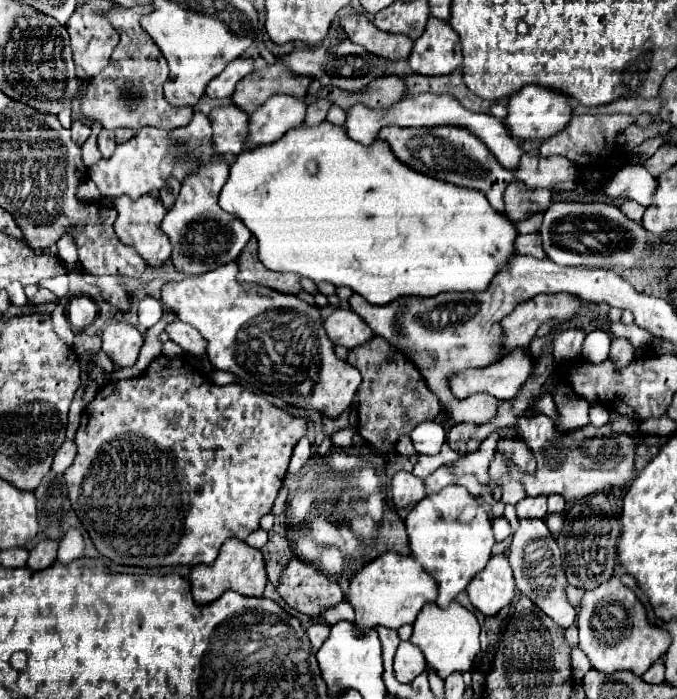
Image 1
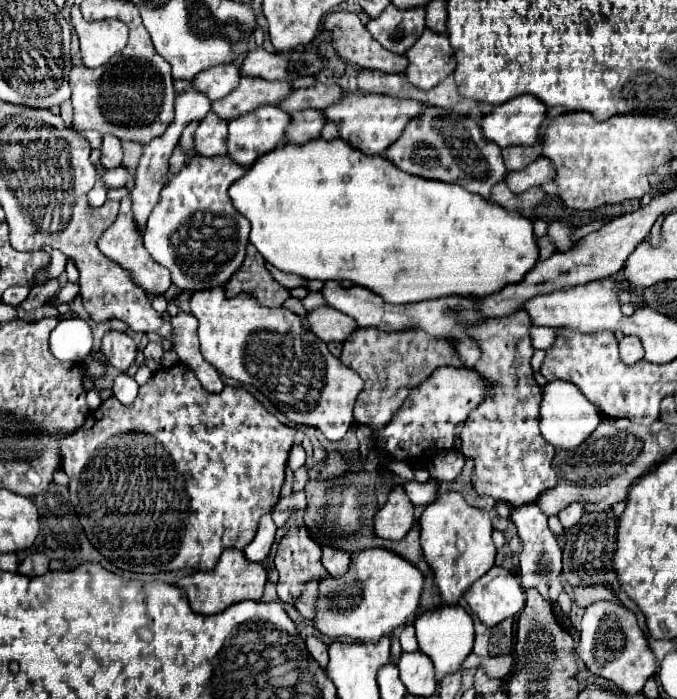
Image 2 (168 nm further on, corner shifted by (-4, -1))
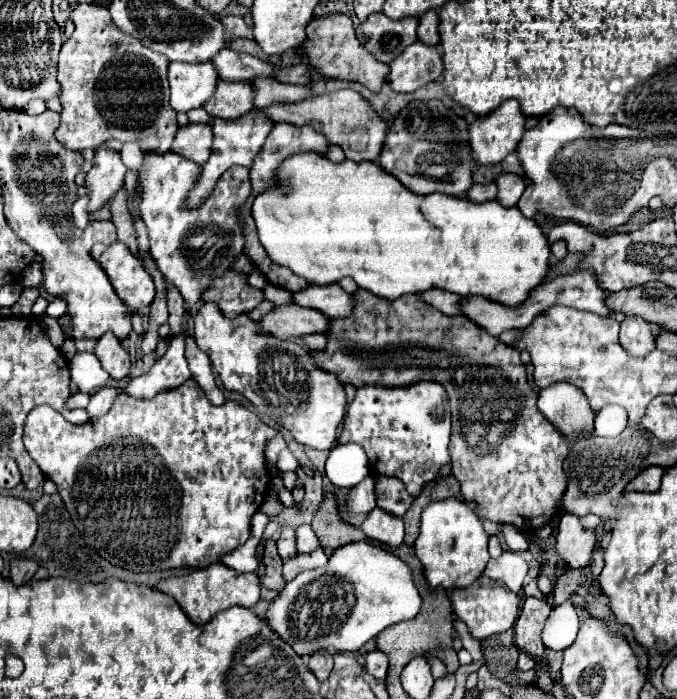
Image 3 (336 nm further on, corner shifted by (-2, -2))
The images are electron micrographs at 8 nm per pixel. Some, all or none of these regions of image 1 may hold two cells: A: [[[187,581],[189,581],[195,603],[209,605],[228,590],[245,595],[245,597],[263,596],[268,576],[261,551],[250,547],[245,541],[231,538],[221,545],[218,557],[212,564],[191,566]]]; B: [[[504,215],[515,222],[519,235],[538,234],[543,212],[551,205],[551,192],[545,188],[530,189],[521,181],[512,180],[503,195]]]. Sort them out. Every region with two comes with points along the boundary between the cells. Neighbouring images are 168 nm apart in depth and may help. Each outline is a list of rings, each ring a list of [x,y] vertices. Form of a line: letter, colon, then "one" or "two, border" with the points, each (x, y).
A: one
B: two, border (542, 212), (535, 212), (515, 222)

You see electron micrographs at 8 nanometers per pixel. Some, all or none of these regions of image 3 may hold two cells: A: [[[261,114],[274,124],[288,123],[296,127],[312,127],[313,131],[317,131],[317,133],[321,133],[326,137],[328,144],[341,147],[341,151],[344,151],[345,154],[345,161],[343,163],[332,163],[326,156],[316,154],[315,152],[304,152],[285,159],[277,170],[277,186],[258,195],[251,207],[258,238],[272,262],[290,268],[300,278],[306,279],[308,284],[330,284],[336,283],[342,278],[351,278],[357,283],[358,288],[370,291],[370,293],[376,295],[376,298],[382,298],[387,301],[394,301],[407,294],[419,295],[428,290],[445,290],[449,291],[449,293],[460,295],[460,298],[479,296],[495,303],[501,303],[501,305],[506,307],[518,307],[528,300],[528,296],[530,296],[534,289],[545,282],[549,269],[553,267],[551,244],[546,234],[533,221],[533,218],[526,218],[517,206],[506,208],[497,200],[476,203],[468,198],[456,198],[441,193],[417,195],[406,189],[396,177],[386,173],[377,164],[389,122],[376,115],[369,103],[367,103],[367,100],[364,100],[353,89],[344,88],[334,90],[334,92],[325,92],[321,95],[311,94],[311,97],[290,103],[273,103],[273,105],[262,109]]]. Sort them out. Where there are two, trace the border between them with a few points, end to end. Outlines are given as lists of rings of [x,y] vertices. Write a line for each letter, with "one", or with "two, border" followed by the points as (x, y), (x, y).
A: two, border (345, 159), (347, 158), (355, 163), (362, 161), (376, 163)

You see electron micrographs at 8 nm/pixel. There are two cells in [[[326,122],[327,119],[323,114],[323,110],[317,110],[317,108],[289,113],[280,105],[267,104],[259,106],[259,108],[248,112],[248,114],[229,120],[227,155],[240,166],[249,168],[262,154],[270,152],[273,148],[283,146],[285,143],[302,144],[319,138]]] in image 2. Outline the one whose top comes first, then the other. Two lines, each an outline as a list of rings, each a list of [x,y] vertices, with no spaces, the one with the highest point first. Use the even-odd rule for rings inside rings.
[[[275,104],[262,105],[248,114],[232,118],[228,124],[227,155],[240,166],[249,168],[262,154],[287,143],[286,129],[290,124],[291,113]]]
[[[308,108],[291,113],[291,124],[286,129],[287,143],[302,144],[319,138],[327,119],[323,110]]]

